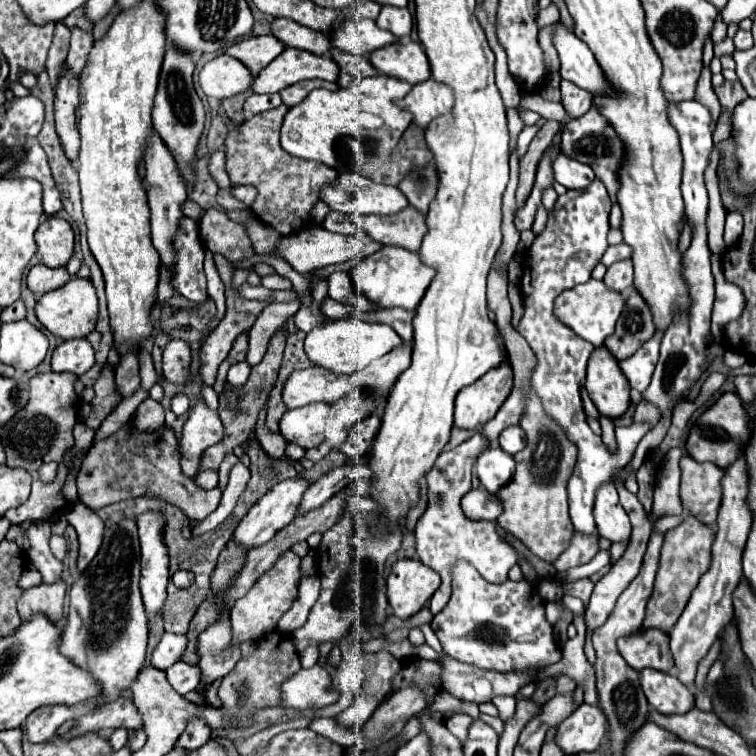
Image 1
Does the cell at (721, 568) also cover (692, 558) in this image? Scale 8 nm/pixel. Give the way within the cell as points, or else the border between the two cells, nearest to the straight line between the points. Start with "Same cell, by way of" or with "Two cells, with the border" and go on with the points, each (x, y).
Two cells, with the border (668, 633), (670, 633), (674, 624), (682, 615), (700, 578), (710, 569), (713, 558), (712, 548), (717, 534), (716, 527)

